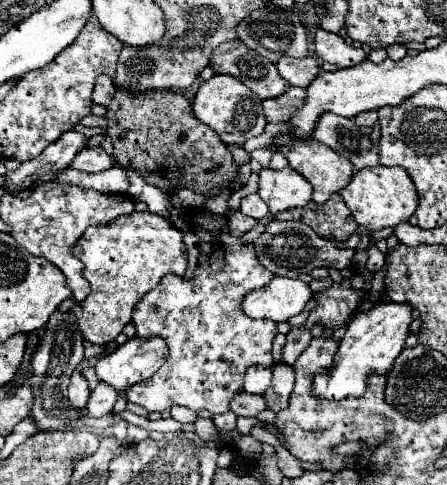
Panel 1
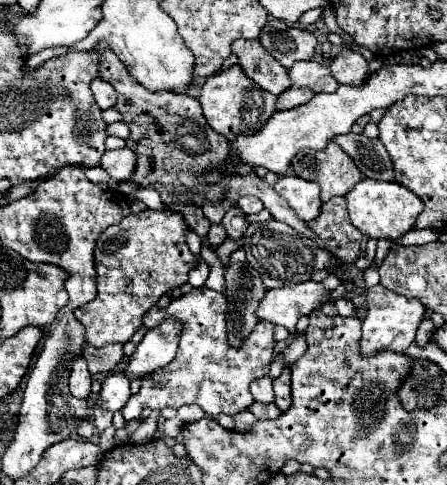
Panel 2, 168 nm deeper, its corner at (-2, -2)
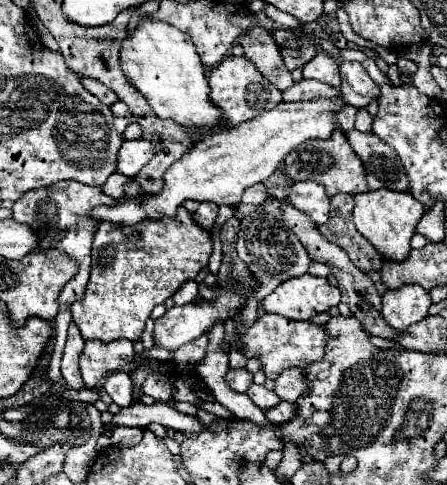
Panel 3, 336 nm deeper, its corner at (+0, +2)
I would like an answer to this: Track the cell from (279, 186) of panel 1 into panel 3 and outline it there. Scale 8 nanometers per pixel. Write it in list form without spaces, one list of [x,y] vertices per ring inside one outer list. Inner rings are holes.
[[[300,181],[288,187],[288,201],[296,209],[304,211],[316,225],[322,225],[330,217],[330,197],[320,183]]]

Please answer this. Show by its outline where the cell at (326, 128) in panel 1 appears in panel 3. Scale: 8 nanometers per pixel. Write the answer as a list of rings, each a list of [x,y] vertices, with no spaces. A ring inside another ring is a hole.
[[[348,131],[346,137],[366,167],[368,185],[372,191],[376,189],[408,191],[410,189],[404,165],[400,163],[396,151],[388,147],[378,135]]]

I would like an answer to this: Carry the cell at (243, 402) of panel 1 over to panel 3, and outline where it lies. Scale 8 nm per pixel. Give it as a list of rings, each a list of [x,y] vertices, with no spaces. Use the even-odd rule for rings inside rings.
[[[282,401],[276,407],[272,407],[272,411],[266,411],[266,417],[272,423],[276,423],[276,425],[282,425],[282,423],[292,421],[294,415],[296,415],[296,405],[294,403],[286,403],[286,401]]]

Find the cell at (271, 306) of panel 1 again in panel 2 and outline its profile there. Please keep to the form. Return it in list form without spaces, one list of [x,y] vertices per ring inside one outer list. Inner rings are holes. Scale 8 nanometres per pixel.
[[[314,281],[288,285],[280,289],[268,289],[256,309],[256,315],[258,319],[270,321],[274,325],[284,325],[286,329],[294,331],[302,315],[310,315],[328,299],[330,291],[326,291],[322,283]]]

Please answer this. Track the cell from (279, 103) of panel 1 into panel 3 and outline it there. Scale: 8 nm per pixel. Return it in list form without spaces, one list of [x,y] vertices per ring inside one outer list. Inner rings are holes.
[[[302,79],[300,83],[292,85],[290,89],[286,89],[282,93],[284,101],[312,101],[312,99],[332,99],[332,97],[340,97],[340,89],[336,87],[330,87],[330,85],[324,85],[320,81],[308,81],[308,79]]]

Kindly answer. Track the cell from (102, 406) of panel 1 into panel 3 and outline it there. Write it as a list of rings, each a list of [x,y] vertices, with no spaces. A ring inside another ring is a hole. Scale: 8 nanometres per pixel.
[[[114,373],[112,377],[108,377],[108,381],[104,383],[106,393],[112,397],[112,401],[120,407],[128,407],[132,405],[132,395],[134,395],[134,383],[130,379],[128,373]]]

